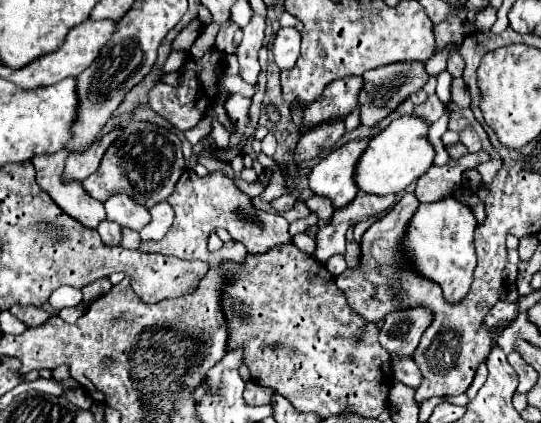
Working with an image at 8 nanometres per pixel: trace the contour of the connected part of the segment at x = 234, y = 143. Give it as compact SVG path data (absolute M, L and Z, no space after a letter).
M231 95L231 99L227 101L225 111L227 111L227 117L233 123L235 131L231 133L229 145L223 149L225 153L239 147L239 143L241 143L241 139L245 135L245 129L249 125L249 107L251 107L251 99L243 97L243 95Z

